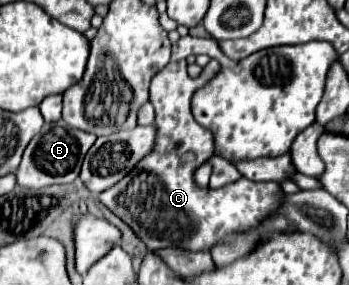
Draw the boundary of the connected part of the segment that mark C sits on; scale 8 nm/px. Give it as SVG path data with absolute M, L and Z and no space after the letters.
M211 59L203 73L197 79L191 79L187 75L187 61L169 63L163 71L159 71L151 81L151 103L155 107L155 125L157 125L157 141L155 149L149 157L137 163L137 167L121 179L115 187L103 191L99 199L127 225L133 227L133 231L139 235L139 239L151 247L151 249L165 249L165 247L179 247L185 251L211 251L217 243L221 243L223 237L233 233L245 233L255 229L261 221L265 221L269 215L275 215L285 199L285 193L279 183L261 183L261 181L249 181L247 177L241 177L239 181L225 185L221 189L201 189L193 183L195 169L209 160L214 154L214 139L211 131L201 127L193 113L191 113L191 95L207 83L207 79L213 79L219 73L219 61Z

